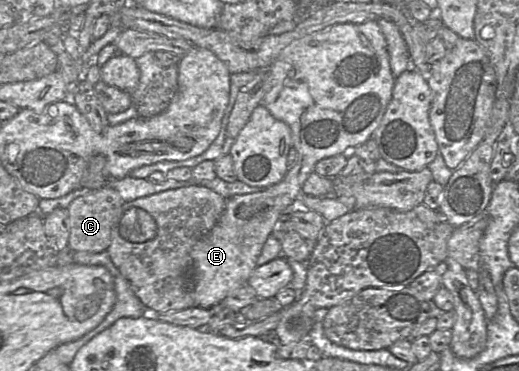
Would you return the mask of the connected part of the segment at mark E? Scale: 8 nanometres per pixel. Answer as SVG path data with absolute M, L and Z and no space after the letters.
M375 20L361 24L335 24L297 39L283 49L266 69L266 91L261 104L275 119L289 126L297 160L279 183L258 192L234 195L226 199L225 209L217 224L193 247L189 282L197 307L209 309L219 304L229 293L247 284L280 214L294 203L316 163L321 159L343 154L346 148L357 147L372 138L391 100L395 80L386 39Z

